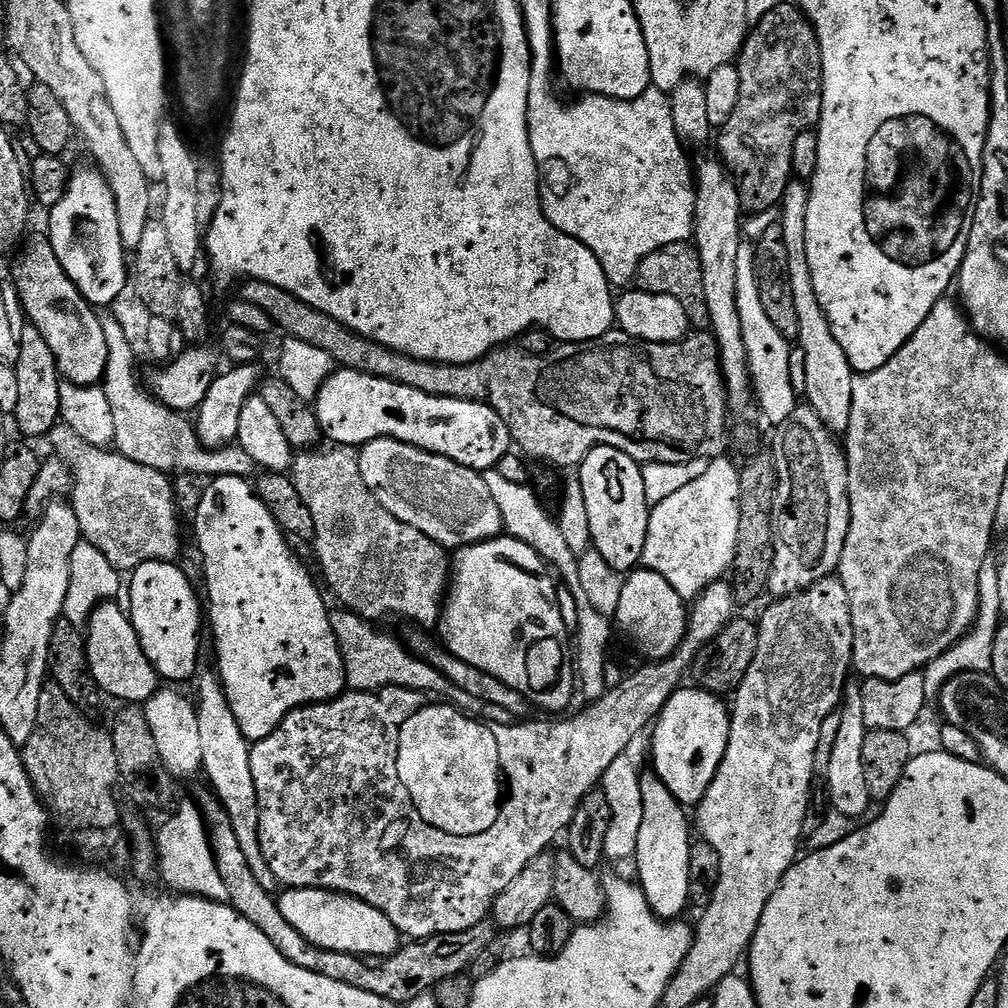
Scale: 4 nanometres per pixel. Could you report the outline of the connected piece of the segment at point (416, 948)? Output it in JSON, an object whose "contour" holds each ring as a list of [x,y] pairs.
{"contour":[[[205,790],[194,797],[194,803],[204,815],[204,823],[212,838],[212,853],[216,858],[218,874],[222,874],[222,882],[226,882],[227,903],[246,922],[258,926],[266,938],[274,945],[274,950],[286,958],[286,962],[294,962],[294,966],[302,966],[302,970],[310,970],[310,974],[322,974],[322,978],[330,978],[334,982],[342,982],[345,986],[354,986],[354,990],[366,990],[366,994],[378,994],[378,998],[386,998],[397,1006],[406,1006],[418,998],[418,994],[426,994],[436,989],[446,978],[463,976],[472,967],[472,963],[482,955],[482,950],[495,945],[498,929],[491,919],[470,926],[470,930],[458,930],[454,934],[431,936],[425,940],[412,940],[405,943],[393,956],[385,956],[379,962],[354,954],[346,954],[342,950],[326,950],[314,946],[290,922],[286,922],[277,897],[269,889],[254,878],[254,870],[250,870],[250,862],[246,858],[246,850],[242,850],[242,842],[238,842],[238,834],[230,822],[230,814],[222,806],[215,792]]]}

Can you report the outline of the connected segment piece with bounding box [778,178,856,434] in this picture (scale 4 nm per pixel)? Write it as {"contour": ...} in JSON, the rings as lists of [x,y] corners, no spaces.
{"contour":[[[799,178],[788,181],[784,198],[778,208],[778,226],[784,235],[786,242],[786,254],[790,254],[790,294],[794,297],[794,311],[798,314],[798,348],[804,351],[804,384],[802,380],[802,392],[808,395],[807,407],[822,418],[822,422],[831,432],[843,434],[850,426],[850,406],[854,402],[854,382],[856,376],[852,371],[850,362],[846,358],[846,350],[838,344],[838,338],[834,338],[834,330],[830,330],[826,314],[818,302],[818,294],[814,294],[814,278],[810,278],[810,258],[806,258],[806,210],[810,202],[808,193],[809,185]]]}

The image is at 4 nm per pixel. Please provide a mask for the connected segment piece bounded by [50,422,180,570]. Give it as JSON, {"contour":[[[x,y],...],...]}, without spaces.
{"contour":[[[61,422],[52,429],[50,441],[56,447],[55,455],[68,465],[74,487],[70,493],[70,503],[76,511],[80,535],[87,543],[94,545],[118,570],[131,570],[151,560],[177,559],[180,552],[180,512],[176,509],[176,492],[172,489],[169,473],[150,469],[120,455],[115,450],[95,448],[78,434],[74,434],[67,424]]]}

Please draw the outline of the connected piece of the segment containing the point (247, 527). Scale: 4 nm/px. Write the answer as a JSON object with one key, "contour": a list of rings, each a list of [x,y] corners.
{"contour":[[[218,477],[209,484],[209,488],[201,494],[200,501],[196,504],[196,540],[200,543],[201,554],[204,555],[204,584],[208,587],[208,600],[212,603],[212,632],[216,635],[216,660],[220,663],[218,675],[224,683],[230,710],[234,710],[234,718],[238,718],[242,734],[248,741],[255,742],[274,734],[286,714],[290,714],[295,708],[303,708],[305,704],[321,704],[324,700],[343,696],[346,691],[344,656],[340,653],[332,629],[330,608],[324,605],[323,594],[316,589],[311,574],[292,557],[292,548],[288,545],[289,537],[280,529],[267,506],[260,501],[255,487],[242,477]]]}

